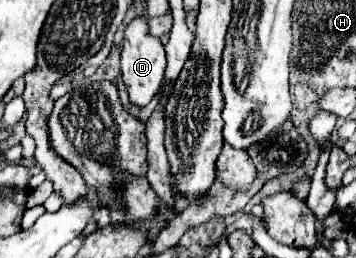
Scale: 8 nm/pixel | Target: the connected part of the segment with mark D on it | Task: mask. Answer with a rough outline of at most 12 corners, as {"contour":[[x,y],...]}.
{"contour":[[148,16],[124,28],[122,82],[146,106],[164,80],[166,52]]}

